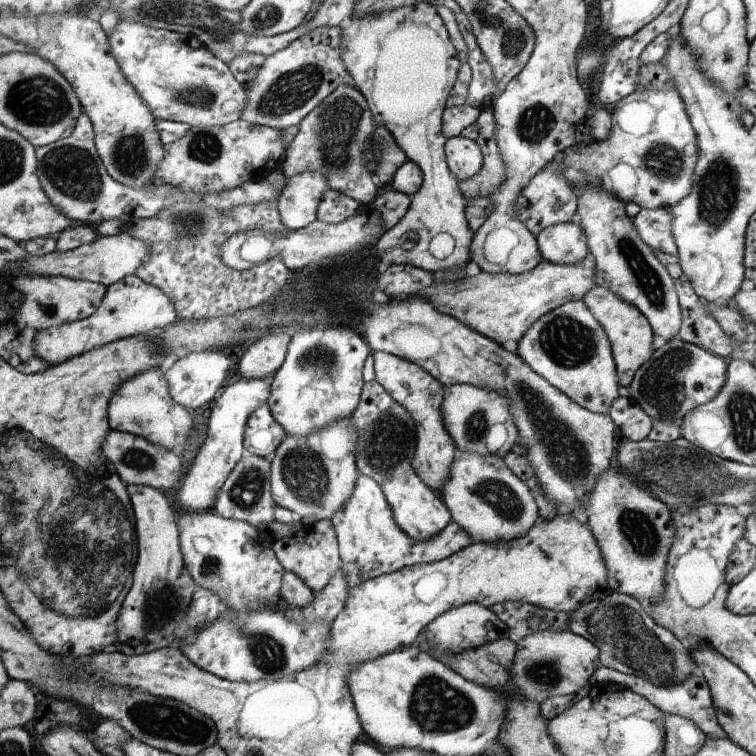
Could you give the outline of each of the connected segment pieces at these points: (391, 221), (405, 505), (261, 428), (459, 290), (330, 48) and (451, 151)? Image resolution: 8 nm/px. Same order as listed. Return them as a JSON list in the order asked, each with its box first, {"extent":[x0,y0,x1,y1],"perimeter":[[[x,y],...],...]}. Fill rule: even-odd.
[{"extent":[373,190,413,230],"perimeter":[[[389,190],[381,194],[373,203],[373,208],[381,212],[384,221],[384,228],[389,230],[394,228],[405,218],[411,209],[413,197],[403,192]]]},{"extent":[351,379,454,543],"perimeter":[[[373,379],[366,382],[360,406],[351,418],[360,435],[356,453],[360,473],[372,477],[383,488],[396,524],[417,543],[428,542],[441,535],[454,521],[441,495],[417,475],[413,466],[417,426],[409,412],[394,402],[389,392]]]},{"extent":[245,403,289,459],"perimeter":[[[266,403],[254,411],[247,424],[245,450],[247,454],[269,459],[273,457],[288,436],[289,434],[273,417],[271,408]]]},{"extent":[419,253,596,345],"perimeter":[[[591,253],[584,262],[575,265],[559,265],[544,259],[527,273],[487,273],[481,270],[473,277],[466,277],[461,283],[447,285],[441,282],[419,295],[429,298],[442,314],[461,320],[472,330],[477,330],[501,345],[507,340],[519,344],[539,318],[566,303],[584,300],[596,288],[595,264]]]},{"extent":[240,28,355,132],"perimeter":[[[319,28],[295,40],[288,48],[267,57],[253,87],[247,90],[248,106],[240,119],[283,132],[299,127],[342,83],[355,86],[344,64],[342,34],[340,28]]]},{"extent":[445,134,484,182],"perimeter":[[[461,134],[450,138],[445,148],[450,170],[461,182],[481,173],[484,166],[484,151],[477,141]]]}]

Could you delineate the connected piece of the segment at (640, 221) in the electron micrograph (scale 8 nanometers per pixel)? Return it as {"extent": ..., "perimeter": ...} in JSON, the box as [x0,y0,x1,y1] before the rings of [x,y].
{"extent":[633,207,679,256],"perimeter":[[[669,207],[643,208],[639,215],[633,217],[633,220],[639,235],[651,249],[672,256],[679,255],[678,245],[672,232],[673,214]]]}

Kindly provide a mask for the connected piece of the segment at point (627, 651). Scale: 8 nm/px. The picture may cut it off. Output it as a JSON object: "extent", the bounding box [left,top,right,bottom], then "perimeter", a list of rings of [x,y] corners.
{"extent":[569,591,698,687],"perimeter":[[[613,591],[604,599],[588,601],[569,614],[569,630],[596,644],[602,654],[602,666],[647,679],[659,687],[681,686],[694,670],[698,671],[691,650],[656,622],[645,604],[630,595]]]}

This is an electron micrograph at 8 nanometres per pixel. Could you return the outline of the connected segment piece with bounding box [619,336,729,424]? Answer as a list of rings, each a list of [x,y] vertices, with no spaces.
[[[676,337],[660,342],[653,357],[641,366],[629,388],[621,387],[619,397],[634,399],[653,418],[680,420],[691,410],[712,402],[727,381],[729,361],[705,348]]]

